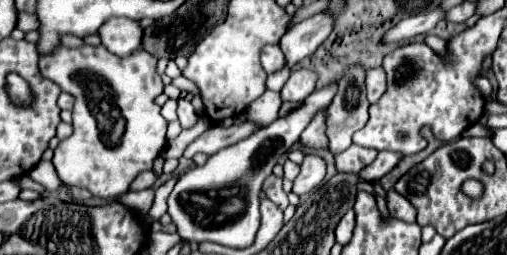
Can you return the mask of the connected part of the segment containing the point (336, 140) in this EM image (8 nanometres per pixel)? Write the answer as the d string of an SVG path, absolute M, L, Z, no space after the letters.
M349 70L339 80L339 92L327 108L329 150L341 154L351 146L351 136L361 130L369 118L369 100L365 96L365 72Z

